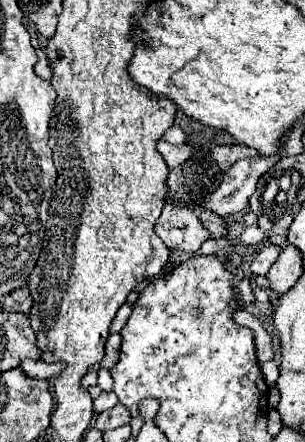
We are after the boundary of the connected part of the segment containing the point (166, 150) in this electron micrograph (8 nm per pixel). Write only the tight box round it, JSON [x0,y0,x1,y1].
[158,140,190,166]

